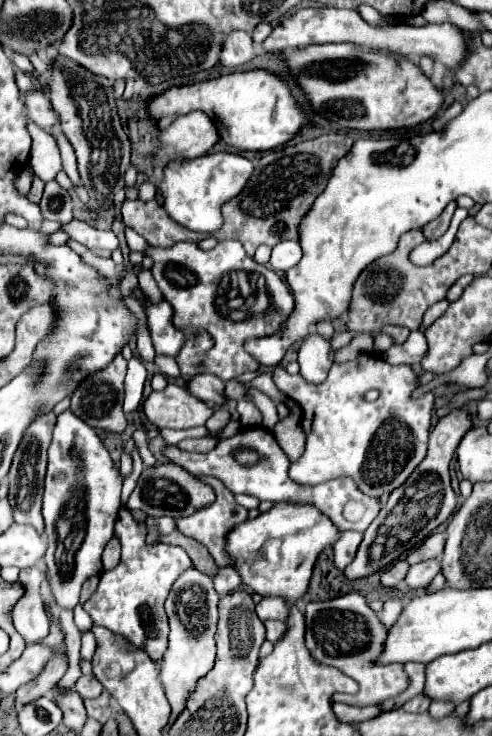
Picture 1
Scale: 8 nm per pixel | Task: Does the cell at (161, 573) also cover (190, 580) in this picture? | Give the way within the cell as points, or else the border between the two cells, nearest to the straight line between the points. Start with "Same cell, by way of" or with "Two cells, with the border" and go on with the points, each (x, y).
Two cells, with the border (168, 616), (165, 611), (165, 601), (169, 596), (172, 584), (178, 579), (178, 576), (182, 575), (182, 572), (194, 567)

